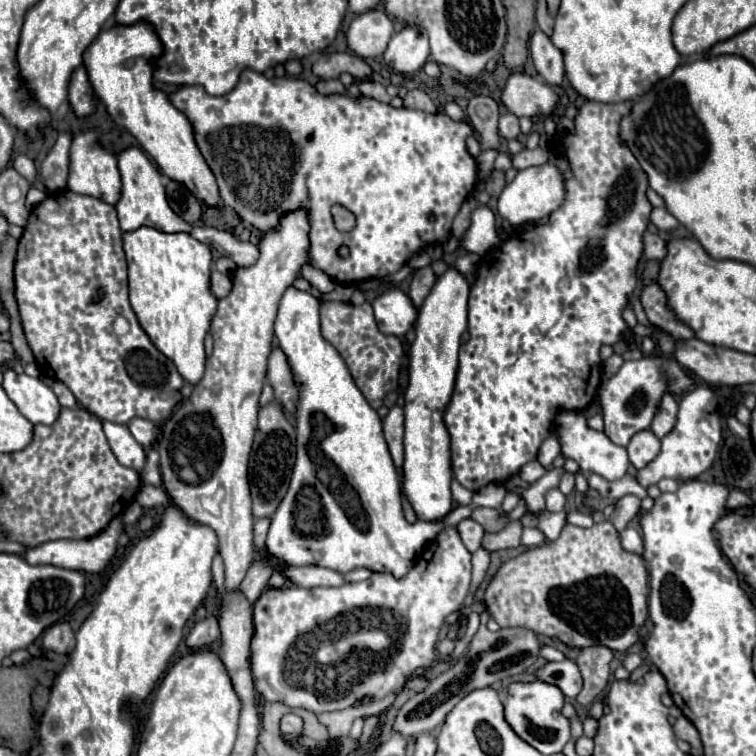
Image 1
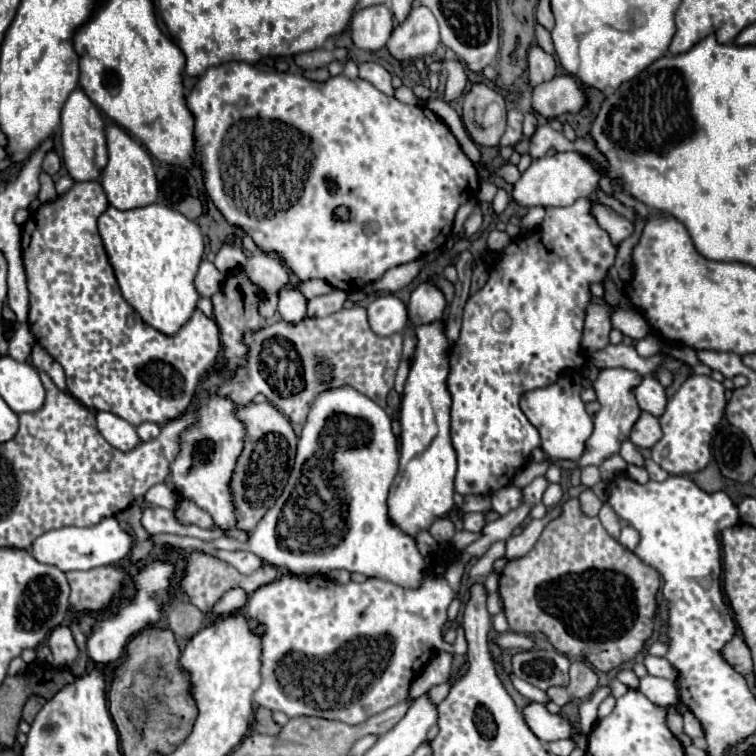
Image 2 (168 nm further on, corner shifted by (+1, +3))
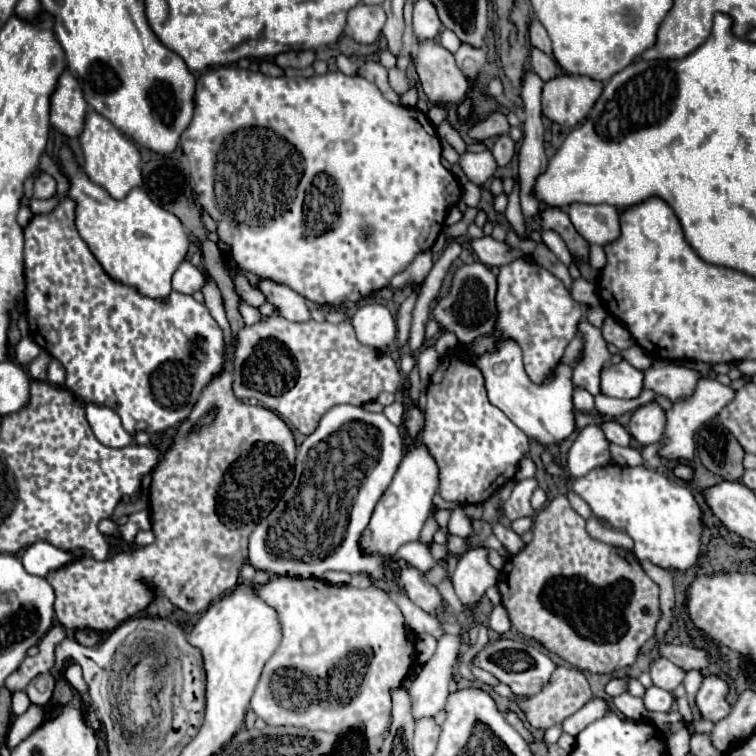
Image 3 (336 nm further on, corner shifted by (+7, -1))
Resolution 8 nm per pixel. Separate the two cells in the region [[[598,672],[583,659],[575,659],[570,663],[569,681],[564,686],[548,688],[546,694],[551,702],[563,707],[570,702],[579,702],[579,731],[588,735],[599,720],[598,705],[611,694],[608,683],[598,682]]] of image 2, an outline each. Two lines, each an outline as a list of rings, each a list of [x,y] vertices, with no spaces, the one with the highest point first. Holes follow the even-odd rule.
[[[575,659],[570,663],[569,681],[564,686],[548,688],[546,694],[551,702],[563,707],[570,702],[581,702],[589,699],[600,687],[601,681],[598,672],[583,659]]]
[[[608,683],[600,684],[600,687],[596,689],[592,697],[589,699],[584,699],[583,701],[579,702],[579,731],[588,735],[591,732],[593,726],[596,724],[597,720],[599,720],[597,709],[599,708],[598,705],[607,698],[608,695],[611,694],[611,689]]]

